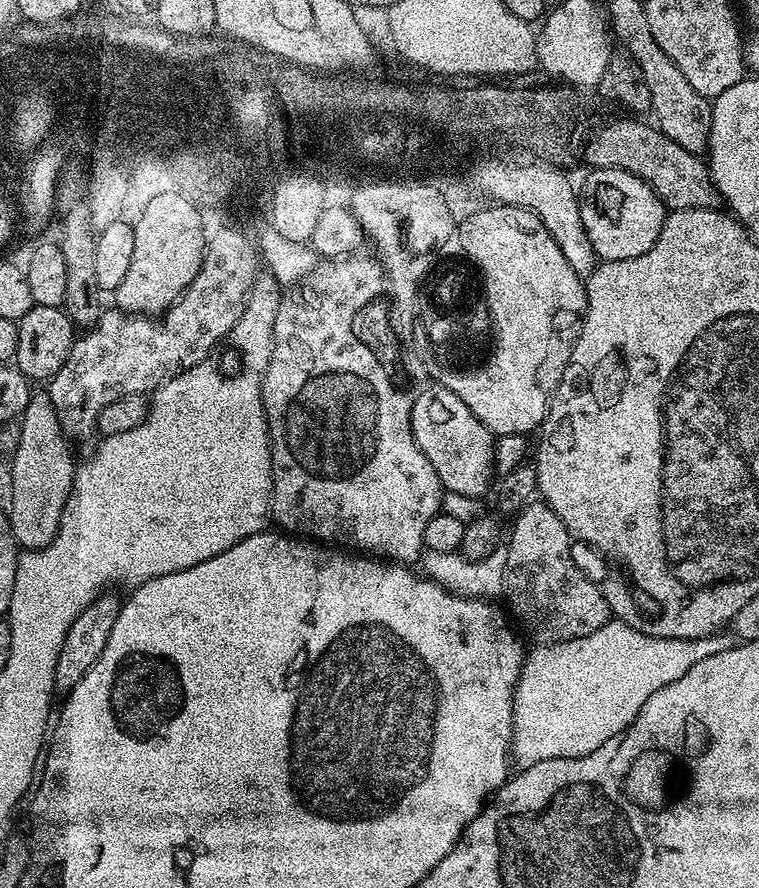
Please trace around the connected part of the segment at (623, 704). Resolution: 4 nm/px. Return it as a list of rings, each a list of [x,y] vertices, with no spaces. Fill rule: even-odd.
[[[614,618],[594,634],[536,646],[536,649],[531,649],[525,655],[519,682],[516,683],[511,759],[515,763],[517,760],[520,768],[528,768],[534,762],[550,761],[553,758],[590,755],[604,742],[624,732],[658,689],[682,678],[690,666],[694,666],[694,662],[702,662],[702,658],[710,658],[710,654],[718,654],[722,650],[734,649],[739,643],[731,634],[703,636],[697,640],[658,638]]]

